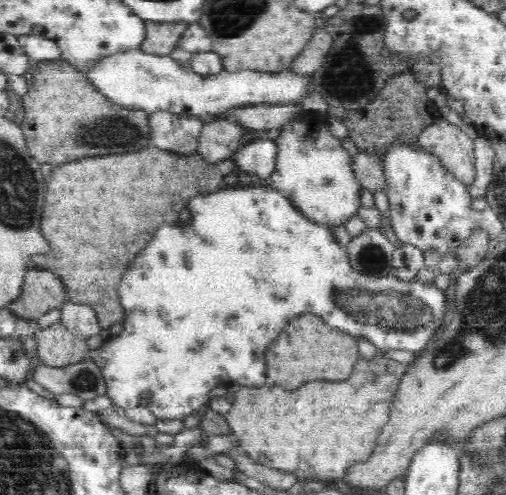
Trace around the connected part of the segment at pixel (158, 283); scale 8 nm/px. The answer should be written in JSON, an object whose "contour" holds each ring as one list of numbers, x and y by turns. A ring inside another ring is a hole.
{"contour":[[261,184,257,187,228,186,214,193,197,195,189,200,187,210,191,212,191,220,185,224,165,224,159,228,159,232,153,236,153,240,143,248,143,252,133,260,131,268,121,280,119,295,121,306,124,307,123,330,112,337,107,336,101,346,90,350,87,358,91,359,100,369,106,384,106,394,114,405,122,409,135,406,146,406,158,420,183,419,195,412,198,408,209,403,209,392,223,382,237,382,241,386,263,386,265,384,265,350,269,348,269,342,277,338,285,330,285,326,299,314,319,314,329,322,329,326,337,330,345,330,347,334,357,339,363,336,376,346,378,351,407,350,422,351,433,344,433,338,441,332,445,326,445,314,449,314,449,294,446,290,438,290,434,282,421,282,421,278,410,278,409,282,401,281,391,274,373,275,357,272,346,256,346,247,341,246,333,235,330,226,320,225,309,220,293,203,284,197,281,192,273,189,270,184]]}

